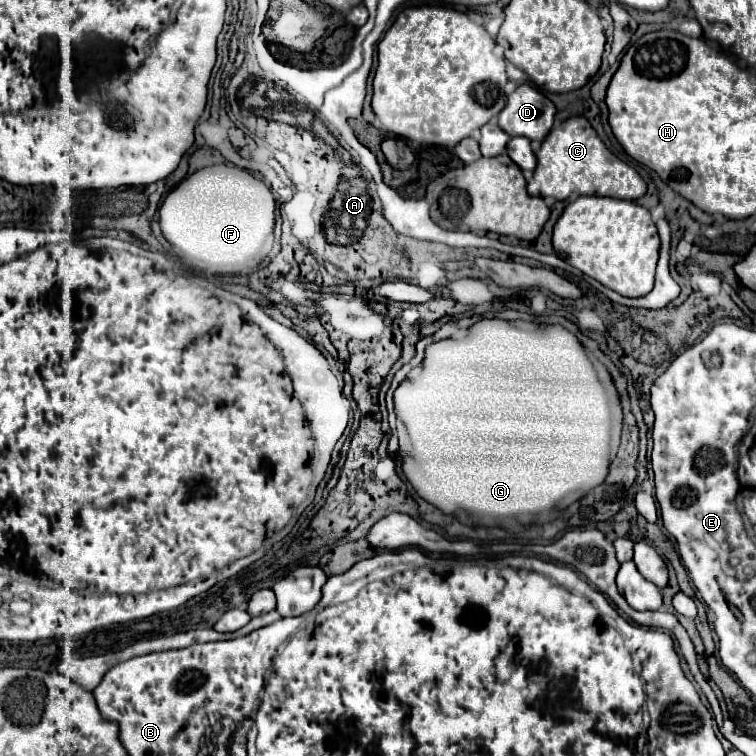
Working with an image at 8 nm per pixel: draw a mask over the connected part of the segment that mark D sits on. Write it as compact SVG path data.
M531 83L519 85L499 113L499 127L509 135L523 135L531 141L543 141L553 125L555 105Z

